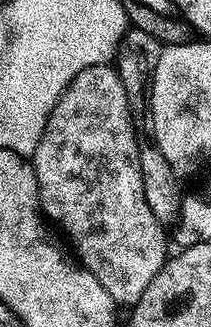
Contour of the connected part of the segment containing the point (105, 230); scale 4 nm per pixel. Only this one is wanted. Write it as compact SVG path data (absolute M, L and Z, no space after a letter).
M104 65L83 69L53 104L43 137L31 157L33 172L46 220L58 223L69 238L68 246L81 266L107 289L114 304L132 308L143 297L147 285L155 281L167 258L166 228L151 213L147 197L143 197L143 173L139 173L139 144L133 128L131 109L127 105L127 89L117 75L116 66Z

